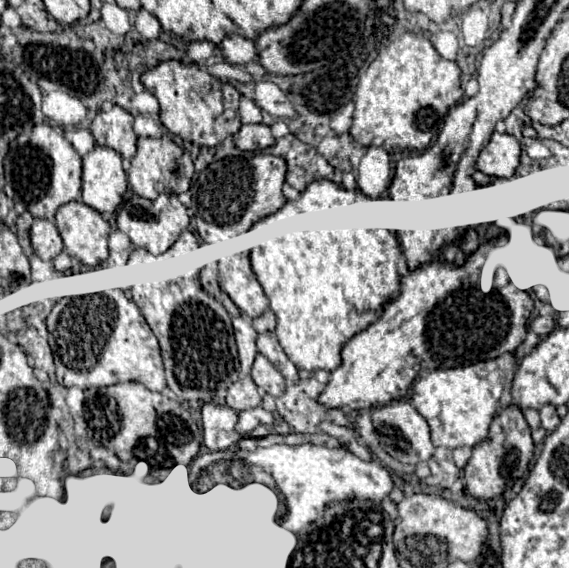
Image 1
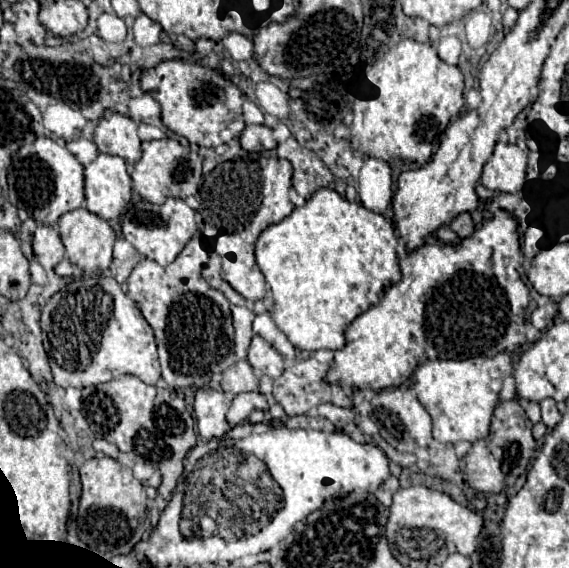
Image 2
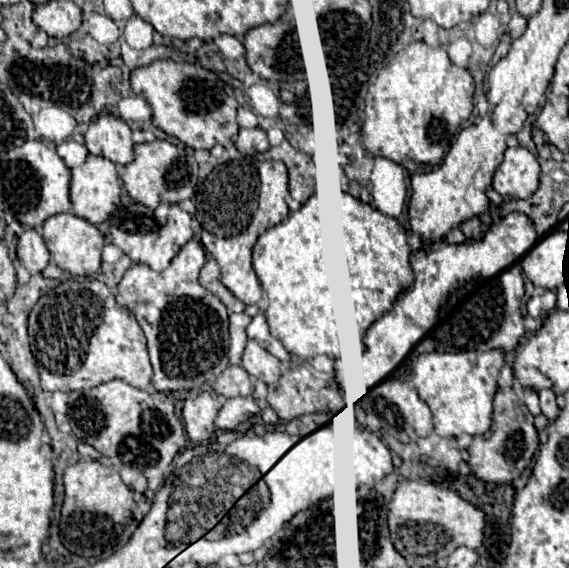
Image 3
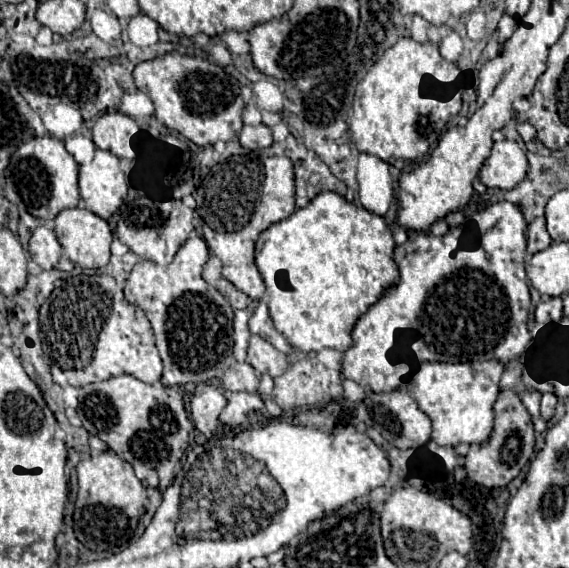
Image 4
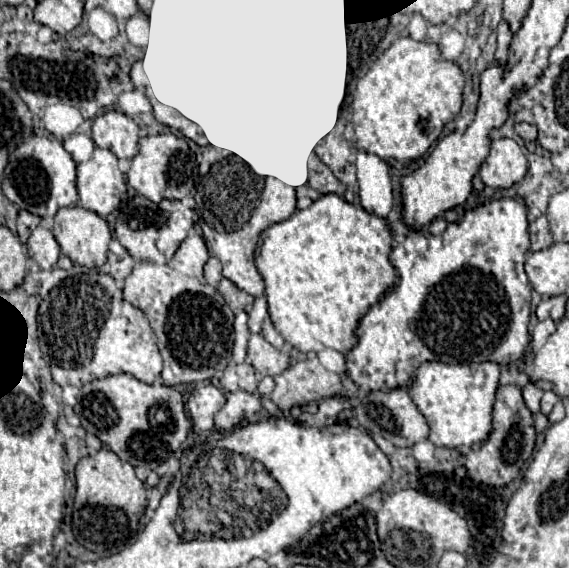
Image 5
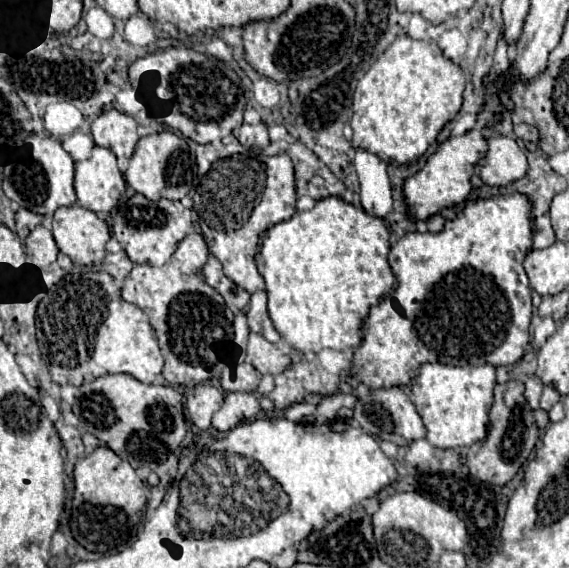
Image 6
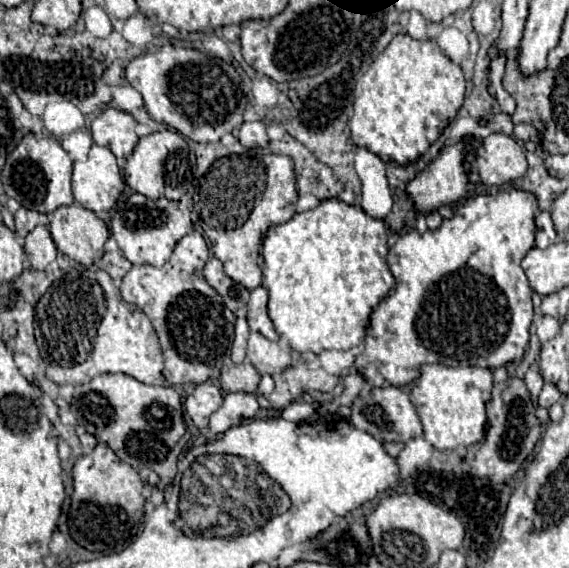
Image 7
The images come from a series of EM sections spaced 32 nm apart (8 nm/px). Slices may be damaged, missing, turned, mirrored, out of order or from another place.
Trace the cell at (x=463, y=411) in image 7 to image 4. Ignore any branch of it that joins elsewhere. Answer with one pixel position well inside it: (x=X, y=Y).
(x=459, y=398)

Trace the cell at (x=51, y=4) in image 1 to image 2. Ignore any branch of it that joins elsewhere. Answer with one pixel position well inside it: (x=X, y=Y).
(x=66, y=17)

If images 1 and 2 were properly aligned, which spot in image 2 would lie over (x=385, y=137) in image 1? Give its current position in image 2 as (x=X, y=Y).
(x=386, y=148)

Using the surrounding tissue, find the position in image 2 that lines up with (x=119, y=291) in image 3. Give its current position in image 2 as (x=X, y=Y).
(x=128, y=286)

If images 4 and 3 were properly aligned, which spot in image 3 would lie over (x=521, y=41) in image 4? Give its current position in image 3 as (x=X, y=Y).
(x=530, y=44)

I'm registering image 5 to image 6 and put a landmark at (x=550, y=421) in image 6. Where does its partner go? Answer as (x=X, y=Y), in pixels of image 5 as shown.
(x=550, y=421)

